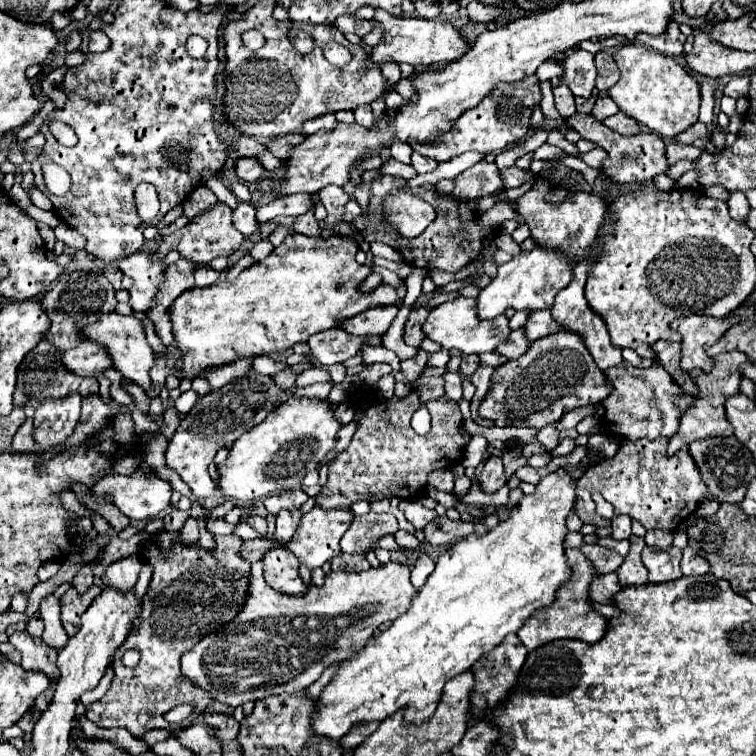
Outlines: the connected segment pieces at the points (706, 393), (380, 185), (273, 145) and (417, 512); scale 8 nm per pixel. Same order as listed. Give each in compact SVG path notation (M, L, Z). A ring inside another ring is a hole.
M730 351L730 353L720 353L714 357L714 369L710 373L700 373L696 377L696 383L700 387L700 395L696 397L694 405L682 415L680 419L680 429L678 433L670 439L668 443L668 455L676 453L678 449L690 445L692 441L698 439L708 439L708 437L730 437L732 435L732 425L728 425L726 413L724 413L724 401L736 393L740 393L740 365L748 363L748 357L740 351Z
M382 175L376 177L376 179L372 181L372 195L374 195L374 197L378 197L378 199L386 197L388 193L395 189L406 189L404 179L400 179L400 177Z
M278 137L276 141L270 141L266 145L272 151L272 155L278 157L278 159L286 159L290 155L290 151L292 151L292 145L284 145L284 137Z
M405 499L401 500L399 509L406 509L406 519L414 525L414 527L418 527L418 529L422 529L426 523L430 523L432 519L436 519L438 517L438 513L434 511L434 509L426 509L420 501L416 501L416 499Z

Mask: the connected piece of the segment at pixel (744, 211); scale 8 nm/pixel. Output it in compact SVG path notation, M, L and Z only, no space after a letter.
M732 193L730 201L728 201L728 207L730 207L730 217L738 223L744 223L744 219L748 215L748 209L750 209L744 193Z

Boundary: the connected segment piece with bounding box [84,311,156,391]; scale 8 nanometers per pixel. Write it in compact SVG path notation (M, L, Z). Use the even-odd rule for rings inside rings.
M108 313L108 315L104 315L98 323L94 323L94 325L90 325L86 331L84 331L84 335L88 337L88 339L92 339L92 341L98 341L98 343L102 343L106 349L108 349L108 353L110 353L110 357L112 357L112 361L114 361L114 369L118 369L126 379L130 379L130 381L136 381L142 389L150 389L152 387L152 379L150 379L150 369L152 369L152 365L154 365L154 353L152 353L152 349L150 349L150 345L148 345L148 341L146 341L146 331L144 331L144 325L136 319L136 317L126 317L126 315L120 315L120 313Z

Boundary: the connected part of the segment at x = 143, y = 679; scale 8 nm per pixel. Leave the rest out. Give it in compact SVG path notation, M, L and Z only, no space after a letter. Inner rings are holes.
M158 531L150 535L144 545L140 545L140 557L150 559L154 567L154 579L144 595L142 613L136 619L128 641L116 649L114 657L114 679L106 695L86 709L86 717L98 727L124 727L136 739L140 739L148 729L170 729L180 731L194 723L198 715L212 703L212 697L204 689L196 689L192 681L182 675L180 657L216 629L224 627L240 609L248 597L248 571L250 561L246 561L240 551L244 541L238 535L216 535L216 547L206 551L200 541L184 543L180 531ZM138 647L142 653L140 663L130 669L124 667L120 657L124 649ZM182 703L194 703L194 711L182 723L168 723L164 713Z

